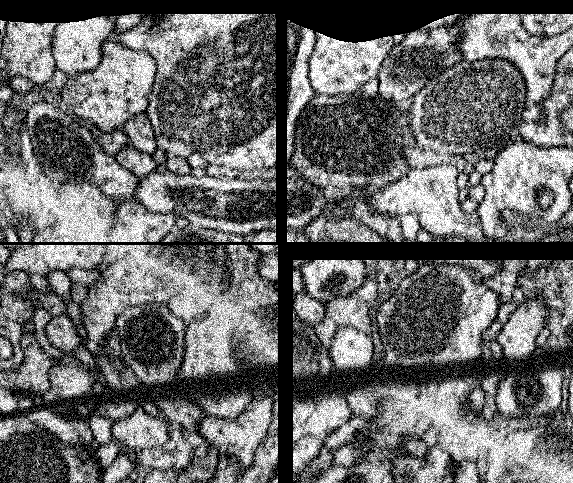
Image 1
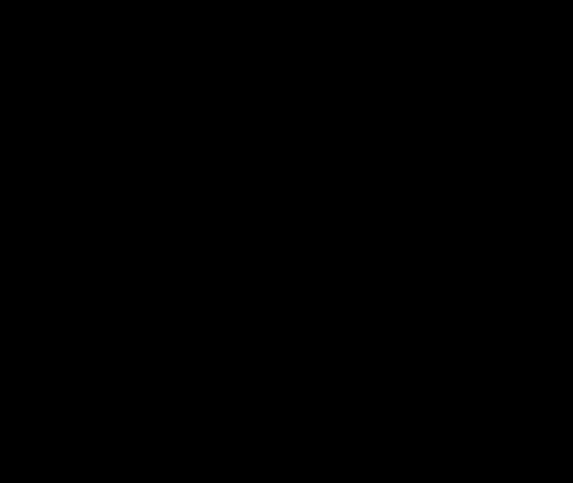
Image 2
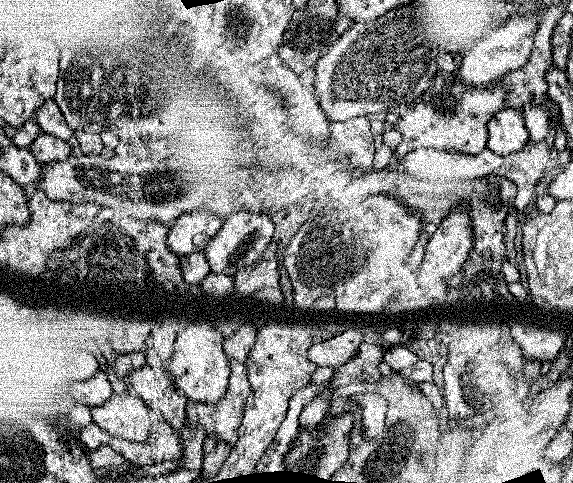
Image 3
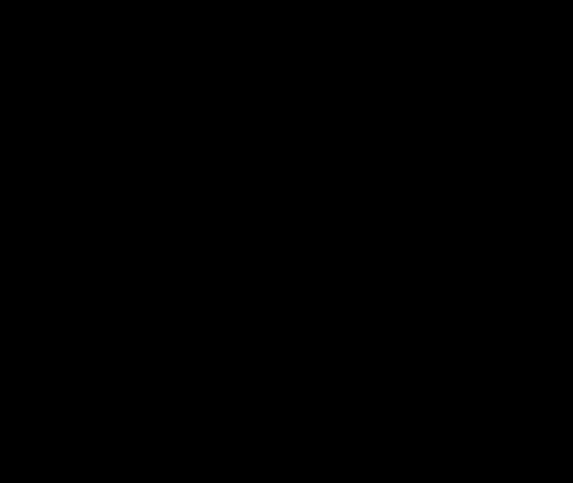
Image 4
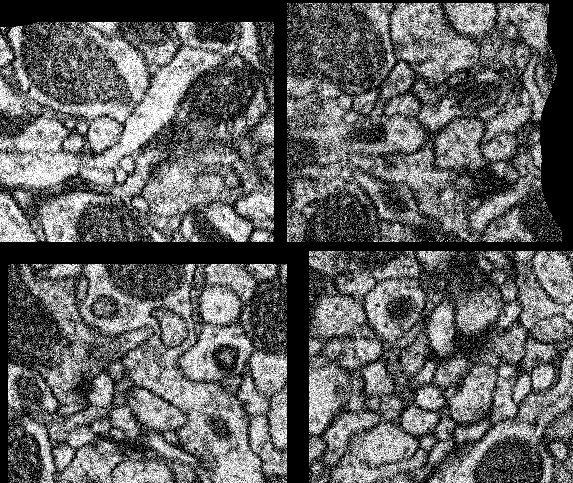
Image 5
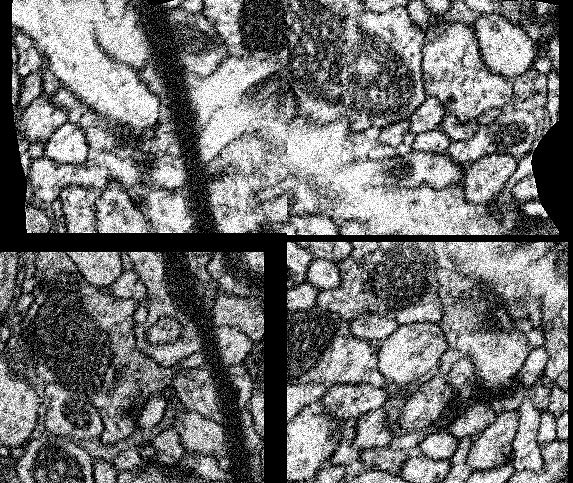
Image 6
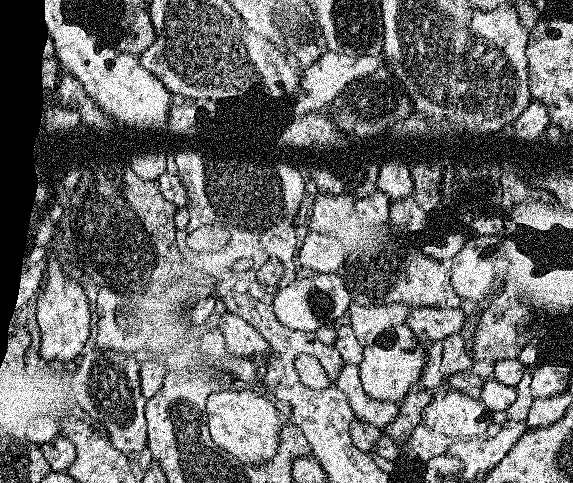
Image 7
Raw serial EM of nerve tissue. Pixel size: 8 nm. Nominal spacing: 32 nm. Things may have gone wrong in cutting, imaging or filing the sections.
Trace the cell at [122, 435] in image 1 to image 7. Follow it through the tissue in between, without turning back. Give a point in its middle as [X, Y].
[456, 415]

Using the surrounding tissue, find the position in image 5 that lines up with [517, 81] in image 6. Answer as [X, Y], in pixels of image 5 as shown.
[483, 43]

